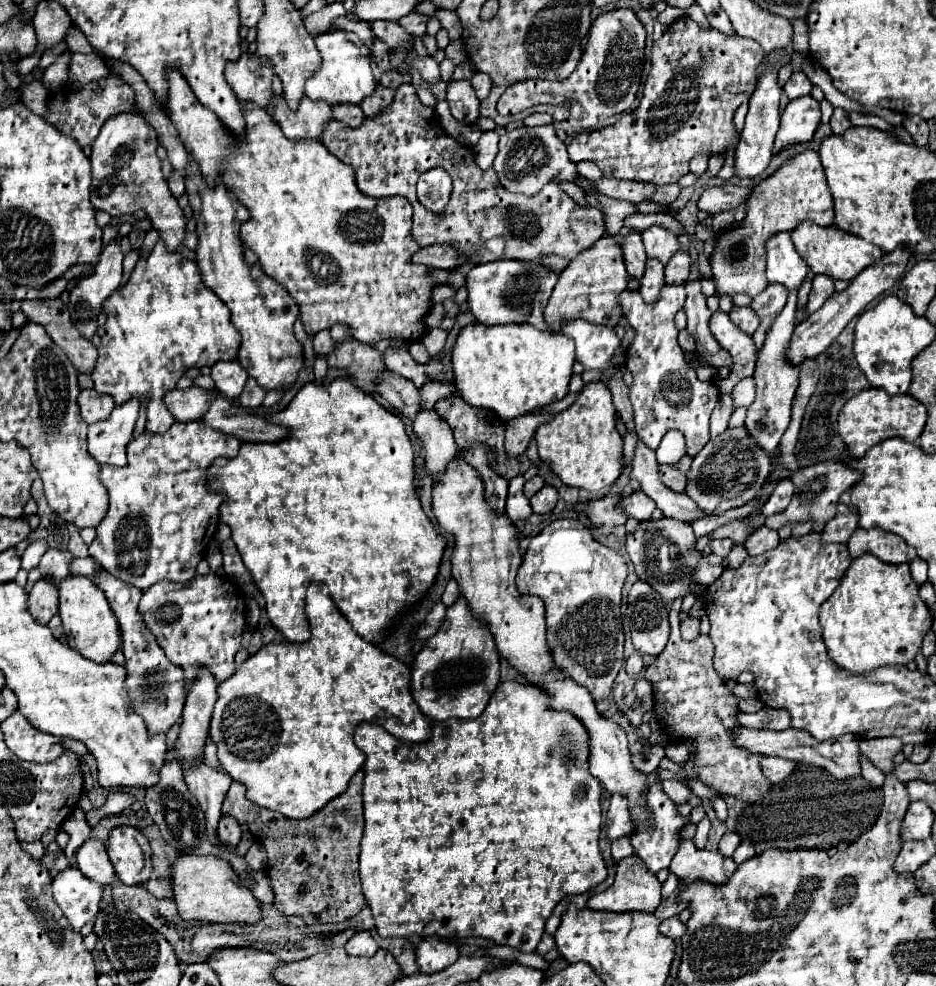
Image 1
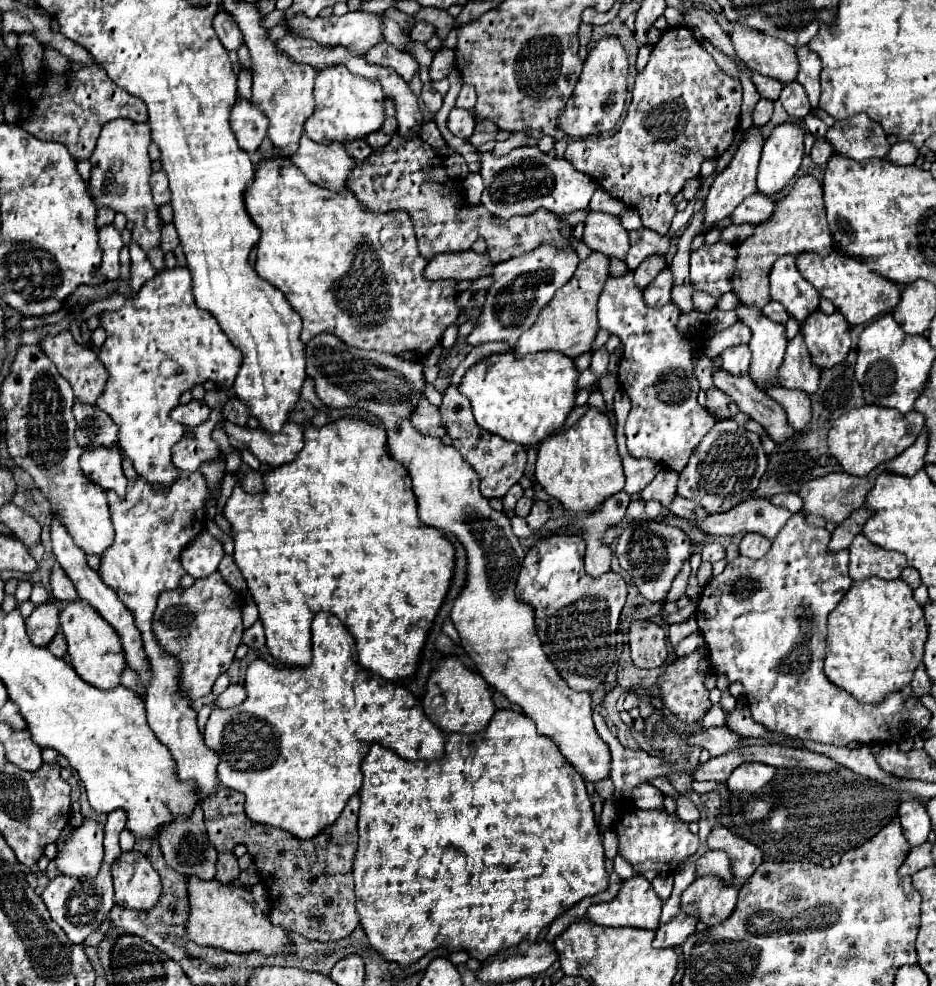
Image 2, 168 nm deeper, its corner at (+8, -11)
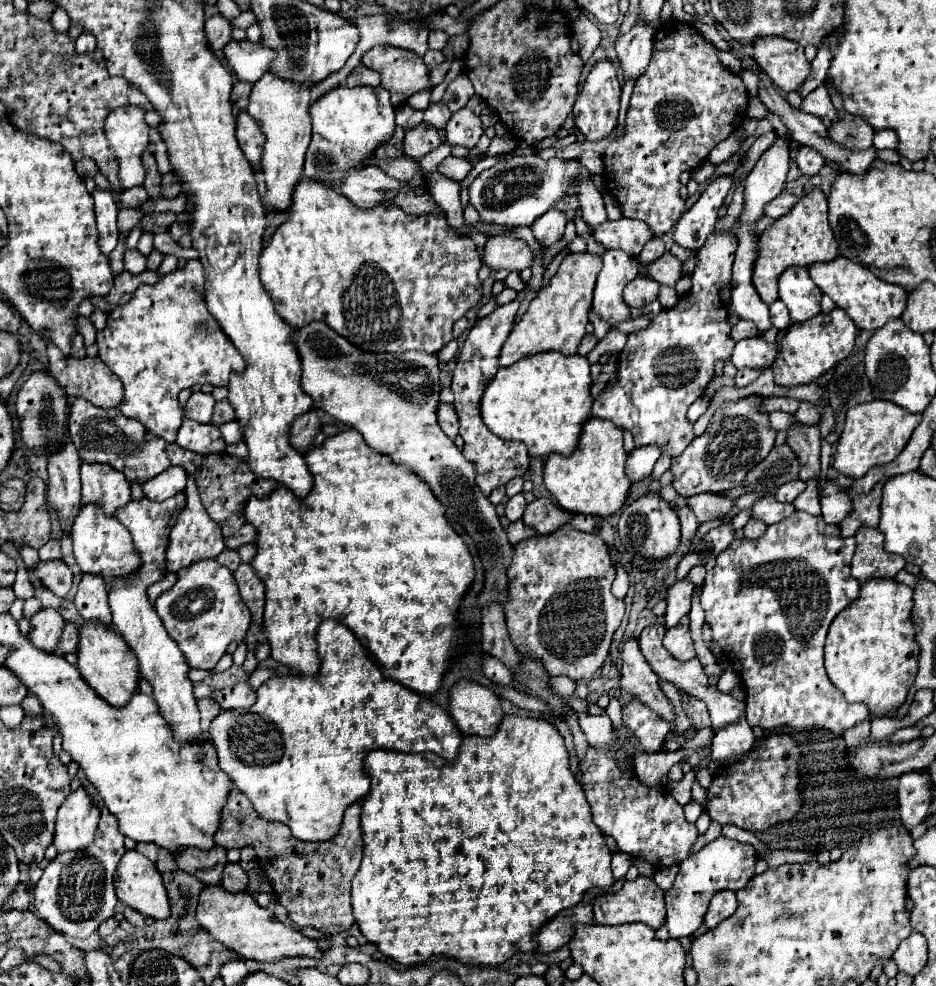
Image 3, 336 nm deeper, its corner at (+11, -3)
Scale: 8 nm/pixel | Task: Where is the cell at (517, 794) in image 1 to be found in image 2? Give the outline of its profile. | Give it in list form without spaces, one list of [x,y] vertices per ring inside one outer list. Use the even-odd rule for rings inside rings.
[[[497,710],[489,726],[475,734],[447,734],[445,756],[439,760],[403,760],[393,750],[373,744],[363,758],[363,790],[359,810],[359,848],[353,862],[355,876],[355,898],[361,926],[373,950],[377,950],[387,962],[399,962],[409,966],[417,962],[425,952],[437,946],[451,946],[453,950],[465,950],[477,960],[487,960],[503,948],[517,946],[523,936],[537,936],[567,908],[577,904],[585,896],[593,896],[607,888],[607,870],[603,862],[603,838],[597,830],[591,798],[587,794],[583,778],[565,760],[559,746],[537,732],[531,718],[513,710]]]

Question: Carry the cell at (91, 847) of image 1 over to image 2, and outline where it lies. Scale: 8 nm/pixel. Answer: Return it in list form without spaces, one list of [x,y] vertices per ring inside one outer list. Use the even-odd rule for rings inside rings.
[[[89,818],[69,834],[67,846],[55,858],[61,874],[71,878],[97,876],[103,862],[103,826]]]

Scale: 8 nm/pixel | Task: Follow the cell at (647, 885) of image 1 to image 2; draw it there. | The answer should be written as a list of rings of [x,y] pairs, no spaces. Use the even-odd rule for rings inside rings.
[[[635,874],[629,880],[623,880],[619,894],[595,906],[589,906],[587,918],[599,926],[635,926],[635,928],[651,928],[659,926],[661,900],[651,888],[651,882]]]

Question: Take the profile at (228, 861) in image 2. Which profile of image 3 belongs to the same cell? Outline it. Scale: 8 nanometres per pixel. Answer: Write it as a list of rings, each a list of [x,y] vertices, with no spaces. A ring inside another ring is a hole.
[[[226,864],[224,866],[224,878],[222,878],[222,888],[238,894],[238,892],[248,892],[248,876],[240,868],[240,864]]]

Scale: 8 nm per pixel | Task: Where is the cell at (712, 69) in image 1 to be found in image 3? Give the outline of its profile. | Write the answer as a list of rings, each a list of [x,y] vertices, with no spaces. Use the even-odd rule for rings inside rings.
[[[666,20],[666,22],[662,22],[662,24],[664,24],[664,26],[660,26],[660,28],[656,30],[656,34],[654,34],[654,40],[656,40],[656,42],[654,42],[654,52],[652,52],[652,62],[650,62],[644,78],[640,78],[640,82],[634,84],[634,94],[632,94],[632,100],[630,100],[628,118],[626,118],[626,134],[624,134],[620,140],[612,140],[612,142],[610,142],[610,148],[608,148],[606,154],[604,154],[604,172],[602,172],[602,180],[604,180],[606,188],[608,188],[608,192],[610,192],[612,196],[616,196],[616,202],[618,202],[618,206],[620,206],[620,210],[622,210],[622,216],[624,216],[624,218],[636,218],[636,220],[646,222],[648,228],[652,230],[652,234],[666,234],[666,232],[672,230],[672,226],[678,222],[680,214],[686,210],[686,202],[684,202],[682,196],[680,196],[680,180],[678,180],[680,174],[686,172],[686,170],[692,172],[692,170],[696,170],[698,166],[702,166],[702,164],[706,162],[710,150],[712,150],[718,142],[726,140],[726,138],[746,120],[746,106],[748,106],[748,92],[746,92],[746,86],[744,86],[742,78],[722,66],[722,62],[720,62],[718,56],[716,56],[714,44],[712,44],[710,40],[706,40],[706,38],[694,28],[694,24],[678,22],[678,20]]]

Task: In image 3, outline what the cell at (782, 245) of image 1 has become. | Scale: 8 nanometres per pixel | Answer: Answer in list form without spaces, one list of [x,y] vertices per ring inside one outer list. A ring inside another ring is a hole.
[[[794,266],[784,270],[778,286],[780,286],[780,300],[790,310],[792,322],[804,322],[822,312],[820,308],[822,292],[812,282],[808,268]]]

